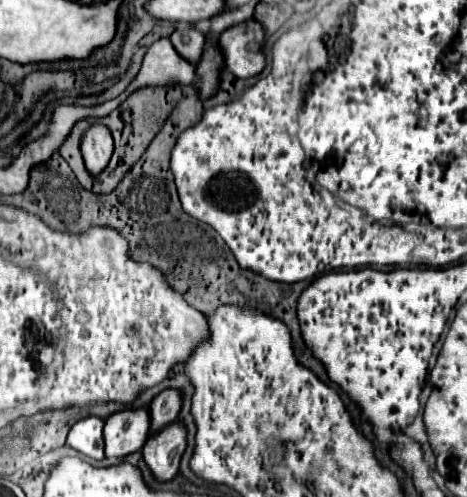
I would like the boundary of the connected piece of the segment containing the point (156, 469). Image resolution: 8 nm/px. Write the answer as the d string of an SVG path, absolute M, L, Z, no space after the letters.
M178 423L152 435L142 447L142 457L158 481L170 481L178 473L180 457L186 449L186 429Z

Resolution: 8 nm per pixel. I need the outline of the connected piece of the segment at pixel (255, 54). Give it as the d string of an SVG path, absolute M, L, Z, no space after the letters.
M254 19L234 25L218 37L218 49L224 55L226 69L240 79L254 77L264 69L262 43L264 29Z

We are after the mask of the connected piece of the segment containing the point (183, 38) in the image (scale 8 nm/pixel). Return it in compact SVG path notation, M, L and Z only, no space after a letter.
M174 29L170 41L174 49L190 63L198 63L206 47L206 35L200 29Z

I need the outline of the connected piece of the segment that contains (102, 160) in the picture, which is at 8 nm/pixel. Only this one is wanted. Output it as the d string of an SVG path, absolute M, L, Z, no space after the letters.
M92 123L82 135L80 151L88 171L100 173L110 161L110 153L114 151L110 129L104 123Z

